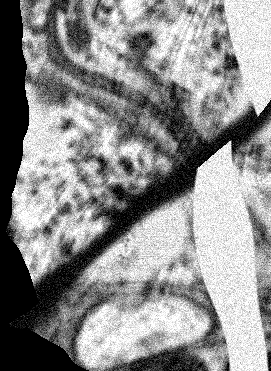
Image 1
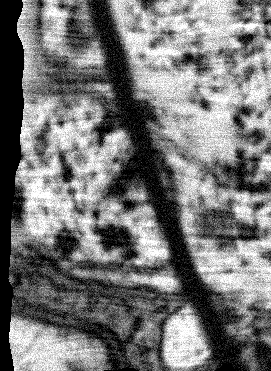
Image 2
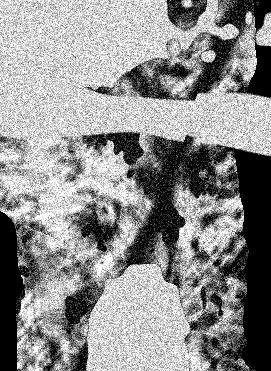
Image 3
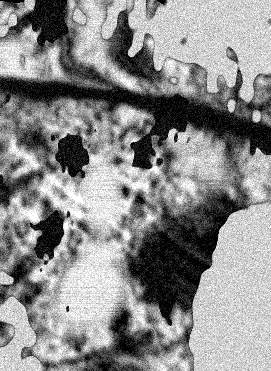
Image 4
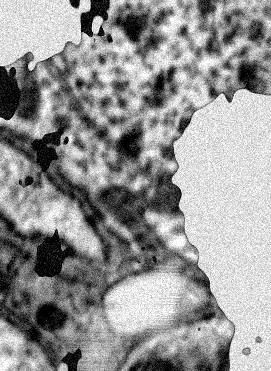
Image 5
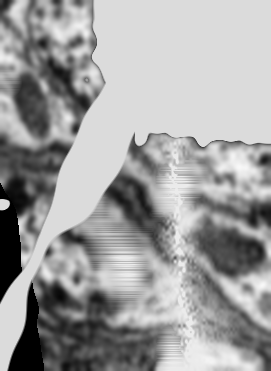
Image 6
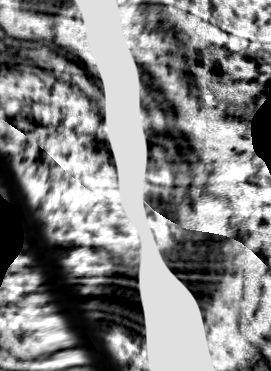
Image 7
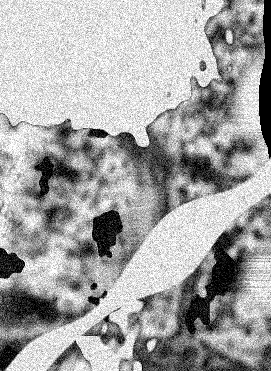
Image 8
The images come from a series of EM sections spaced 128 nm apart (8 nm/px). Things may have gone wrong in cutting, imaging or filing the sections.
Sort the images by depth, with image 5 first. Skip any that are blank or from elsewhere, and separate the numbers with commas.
5, 6, 2, 1, 8, 3, 7, 4

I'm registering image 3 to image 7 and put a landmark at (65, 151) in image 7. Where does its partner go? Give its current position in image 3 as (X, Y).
(117, 182)

